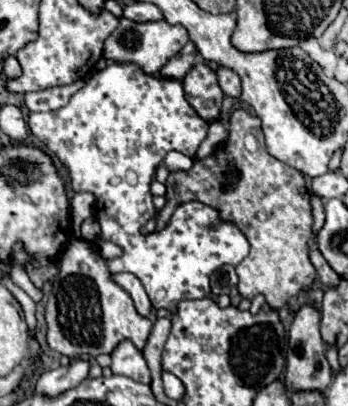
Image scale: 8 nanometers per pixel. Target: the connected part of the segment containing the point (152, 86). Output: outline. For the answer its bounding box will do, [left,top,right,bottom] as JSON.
[29,62,249,310]

